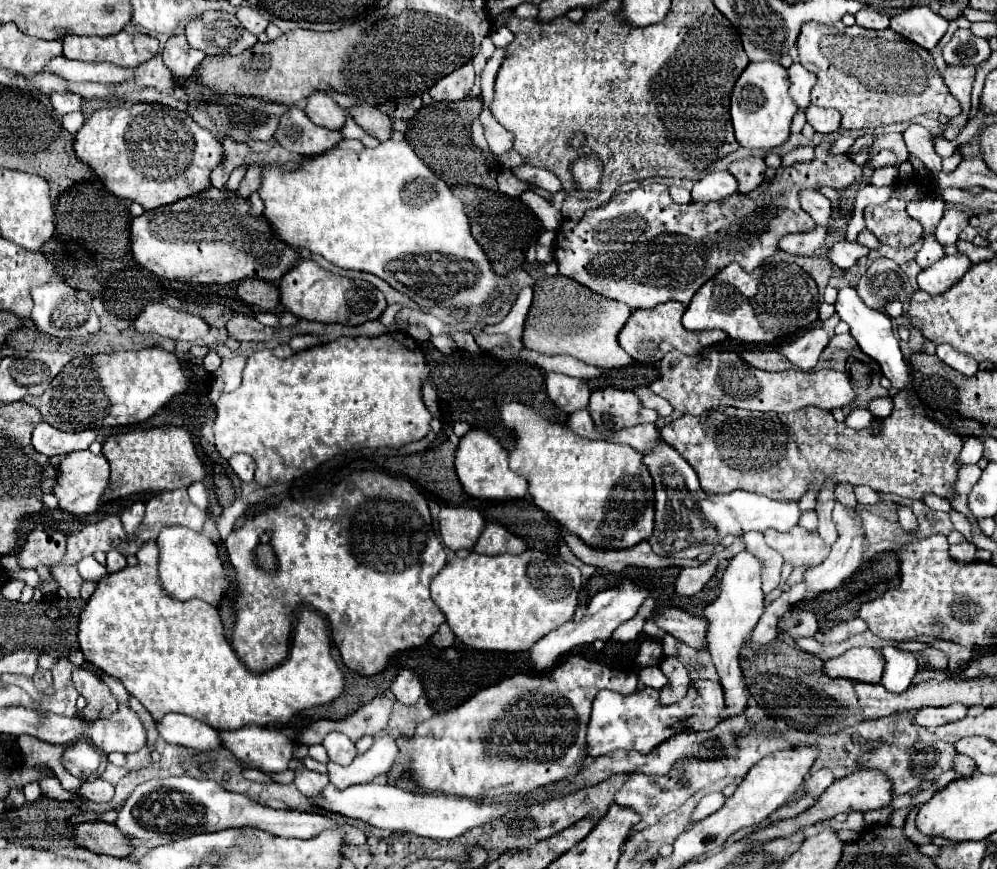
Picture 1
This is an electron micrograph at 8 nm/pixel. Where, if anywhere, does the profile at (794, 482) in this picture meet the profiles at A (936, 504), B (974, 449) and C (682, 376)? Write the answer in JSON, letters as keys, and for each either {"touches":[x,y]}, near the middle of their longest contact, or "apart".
{"A":{"touches":[933,494]},"B":{"touches":[959,453]},"C":{"touches":[758,411]}}

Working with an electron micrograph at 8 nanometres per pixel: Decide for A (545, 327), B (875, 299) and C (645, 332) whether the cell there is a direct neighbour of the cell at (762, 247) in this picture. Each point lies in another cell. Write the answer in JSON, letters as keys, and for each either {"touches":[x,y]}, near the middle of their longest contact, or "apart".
{"A":{"touches":[594,292]},"B":"apart","C":{"touches":[660,304]}}

